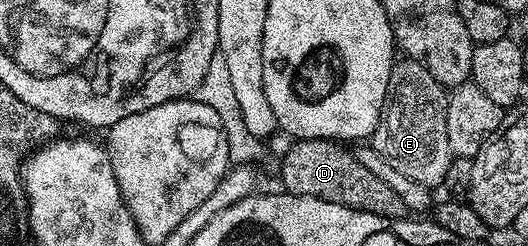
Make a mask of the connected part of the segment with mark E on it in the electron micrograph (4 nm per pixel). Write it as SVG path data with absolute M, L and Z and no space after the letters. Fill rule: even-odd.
M399 60L391 69L383 111L369 145L404 176L430 188L440 185L449 172L452 152L447 131L449 94L422 61Z

